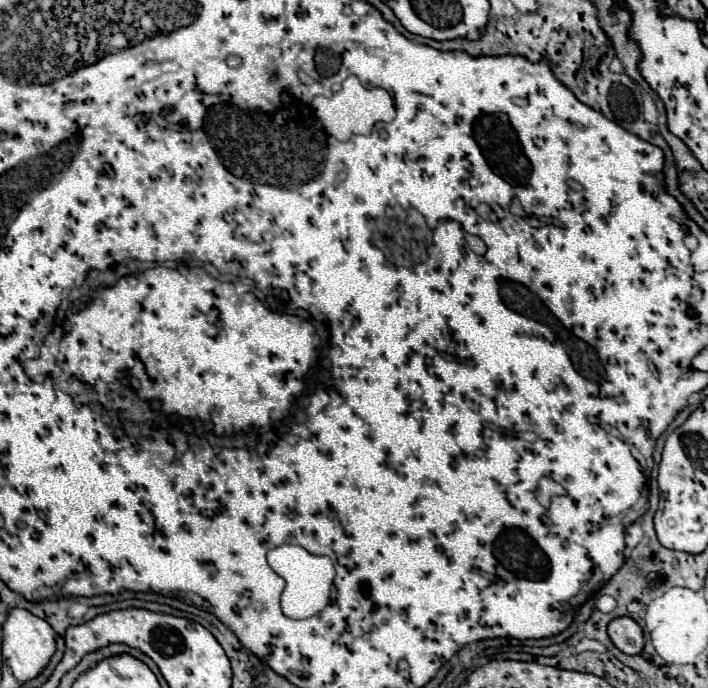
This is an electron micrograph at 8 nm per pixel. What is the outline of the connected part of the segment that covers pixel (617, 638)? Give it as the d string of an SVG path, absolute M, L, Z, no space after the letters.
M631 617L613 619L607 627L607 633L619 651L627 655L639 655L643 651L643 629Z

